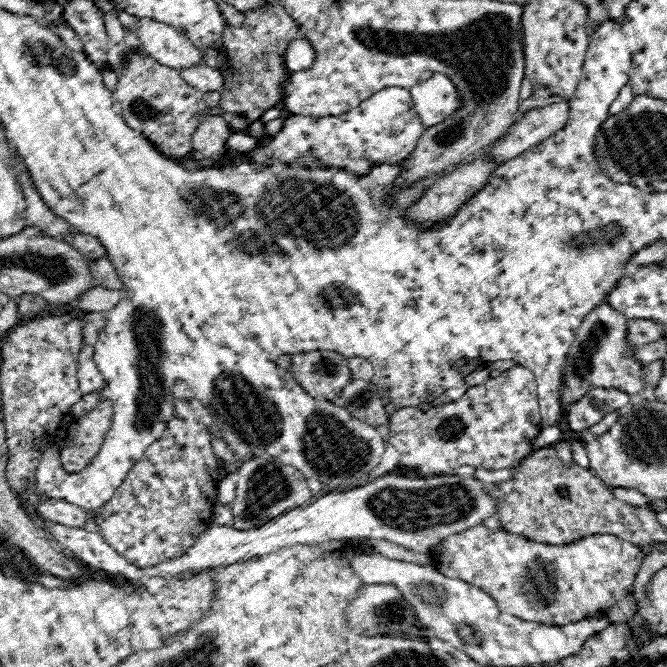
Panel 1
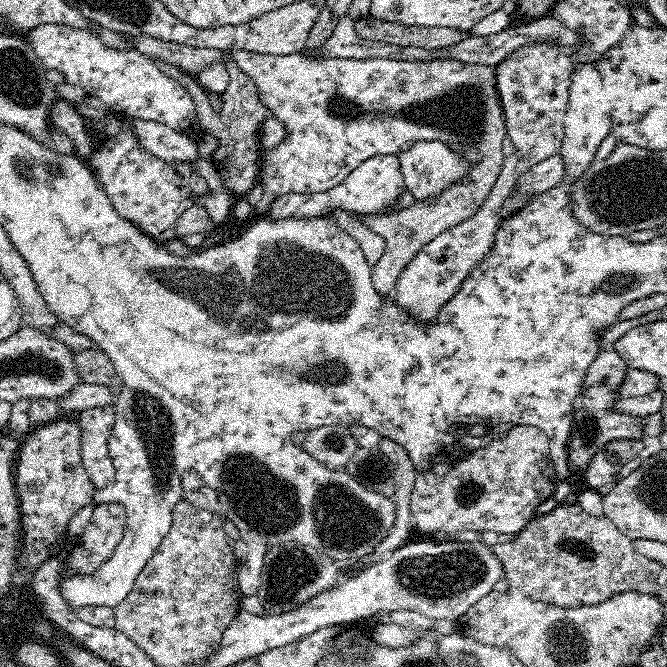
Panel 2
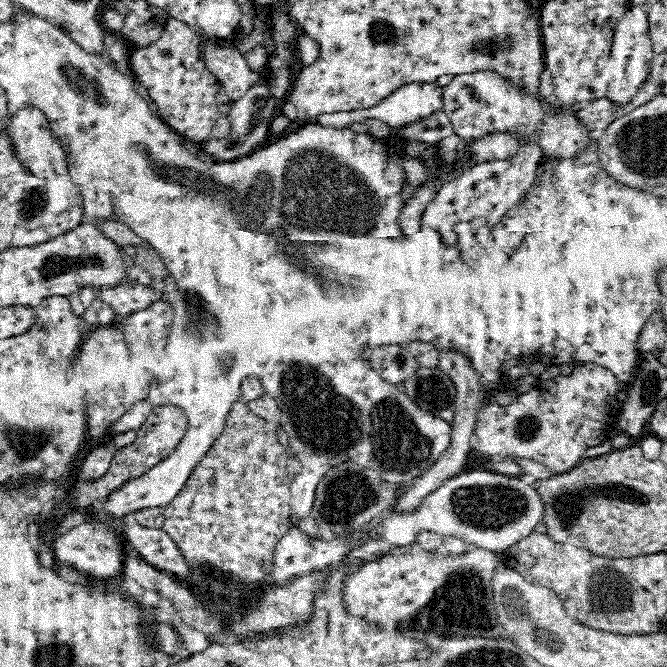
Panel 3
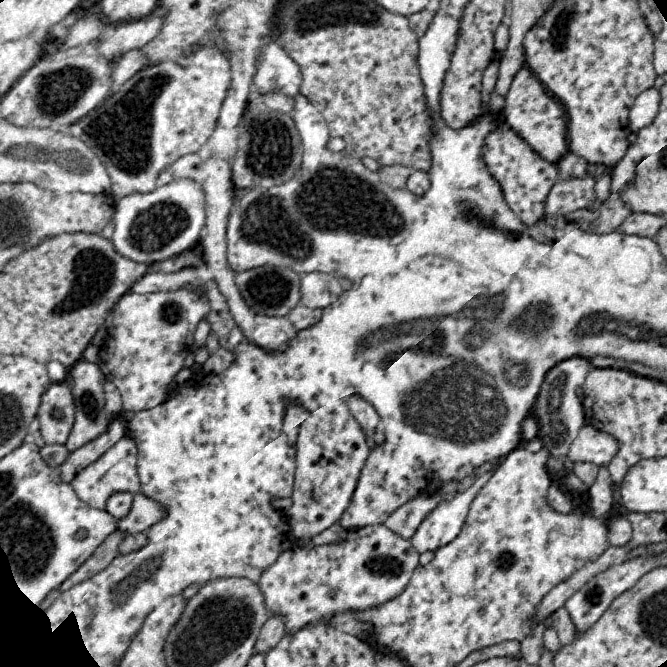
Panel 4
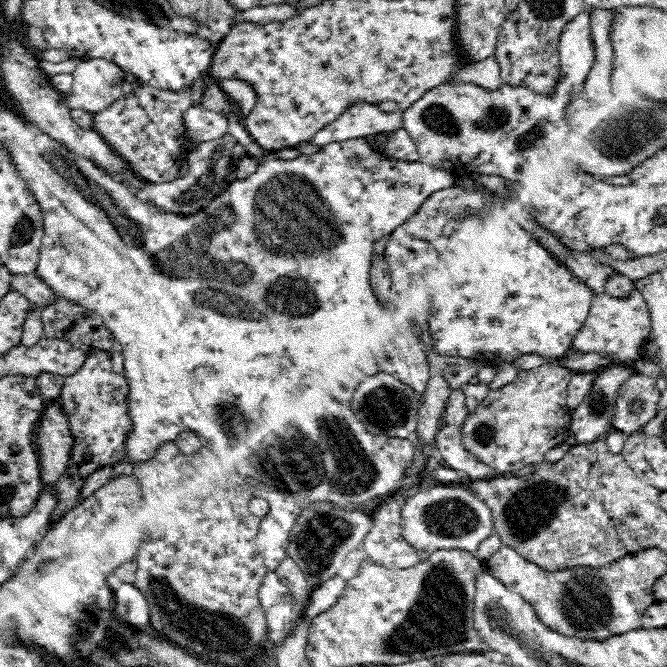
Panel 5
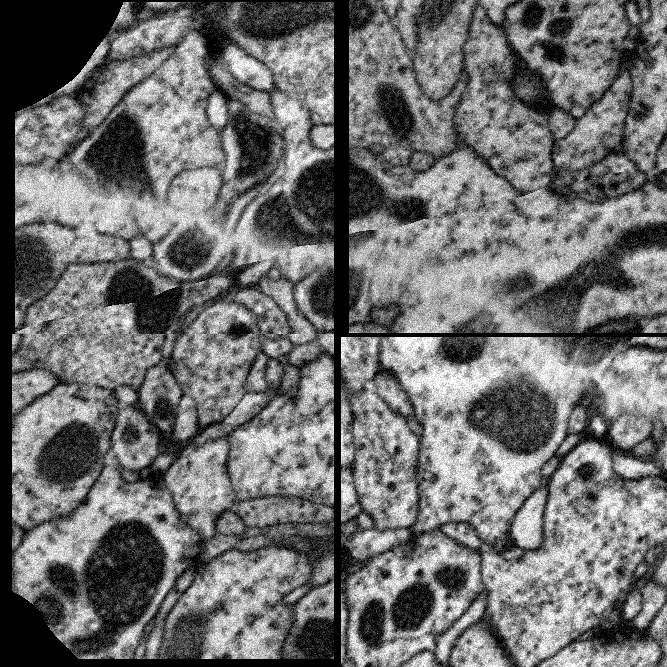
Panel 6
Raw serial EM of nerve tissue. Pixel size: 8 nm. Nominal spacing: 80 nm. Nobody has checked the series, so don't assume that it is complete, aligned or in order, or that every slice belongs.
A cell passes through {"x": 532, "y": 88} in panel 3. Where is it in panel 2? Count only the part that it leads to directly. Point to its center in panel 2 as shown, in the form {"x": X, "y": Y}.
{"x": 336, "y": 112}

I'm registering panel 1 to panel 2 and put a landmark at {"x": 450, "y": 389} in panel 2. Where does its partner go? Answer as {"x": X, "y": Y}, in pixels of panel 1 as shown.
{"x": 443, "y": 324}

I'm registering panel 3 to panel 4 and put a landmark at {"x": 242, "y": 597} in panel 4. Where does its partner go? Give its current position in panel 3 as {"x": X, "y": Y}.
{"x": 611, "y": 155}

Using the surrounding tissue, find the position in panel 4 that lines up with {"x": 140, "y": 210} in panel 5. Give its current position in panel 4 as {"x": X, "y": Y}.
{"x": 601, "y": 341}

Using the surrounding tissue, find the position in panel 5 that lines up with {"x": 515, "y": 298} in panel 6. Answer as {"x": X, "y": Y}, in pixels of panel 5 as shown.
{"x": 217, "y": 290}

